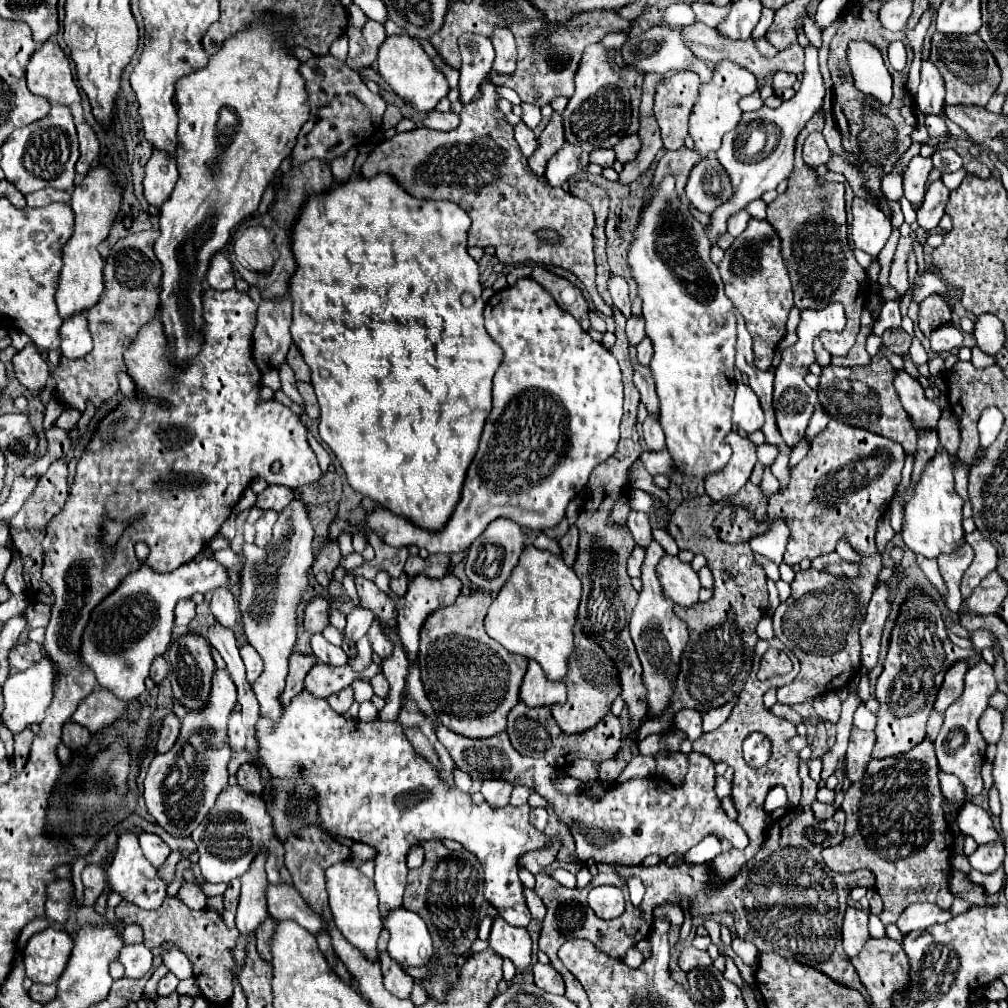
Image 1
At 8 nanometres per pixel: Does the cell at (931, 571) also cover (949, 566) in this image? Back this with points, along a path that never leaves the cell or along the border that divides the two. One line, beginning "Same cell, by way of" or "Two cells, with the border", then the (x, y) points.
Two cells, with the border (937, 558), (940, 575), (942, 575), (942, 579), (946, 583), (946, 589), (948, 589), (944, 602)

